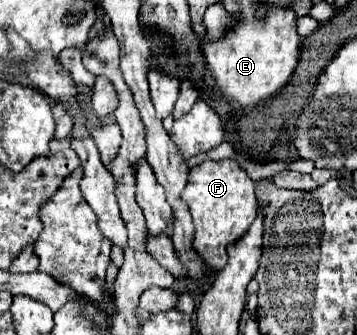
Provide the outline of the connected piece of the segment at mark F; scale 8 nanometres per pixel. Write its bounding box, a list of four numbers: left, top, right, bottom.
[183,158,257,272]

